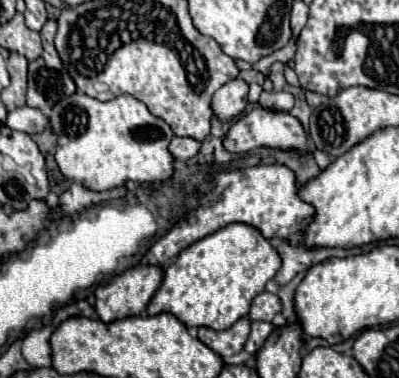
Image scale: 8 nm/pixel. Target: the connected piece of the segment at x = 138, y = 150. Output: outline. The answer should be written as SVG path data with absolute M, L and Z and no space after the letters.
M82 92L68 96L52 108L50 128L58 134L56 162L60 172L94 192L120 188L128 180L138 184L160 184L174 174L176 158L168 150L174 138L172 128L128 94L110 102L100 102Z

